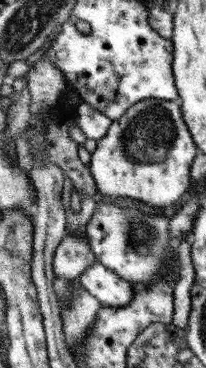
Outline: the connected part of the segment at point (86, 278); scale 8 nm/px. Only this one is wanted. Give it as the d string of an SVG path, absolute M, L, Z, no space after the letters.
M100 262L90 265L78 280L104 306L126 307L134 299L133 284Z

